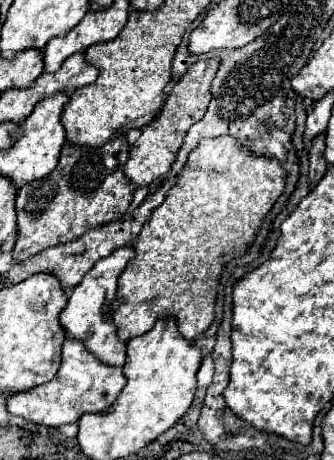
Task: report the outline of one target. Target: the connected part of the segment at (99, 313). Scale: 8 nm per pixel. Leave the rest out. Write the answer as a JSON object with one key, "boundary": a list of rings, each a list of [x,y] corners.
{"boundary":[[[124,245],[124,247],[118,247],[114,253],[110,253],[108,257],[100,259],[86,273],[86,277],[80,281],[80,285],[76,285],[76,289],[72,291],[72,295],[68,299],[66,309],[60,313],[60,323],[64,325],[68,337],[84,341],[84,345],[88,347],[88,351],[94,353],[106,365],[118,365],[118,367],[122,367],[124,361],[126,361],[126,341],[122,341],[118,337],[118,329],[116,329],[114,321],[108,319],[106,315],[110,313],[110,305],[116,299],[118,277],[122,275],[122,271],[126,269],[128,261],[134,255],[136,255],[134,247],[132,245]]]}

